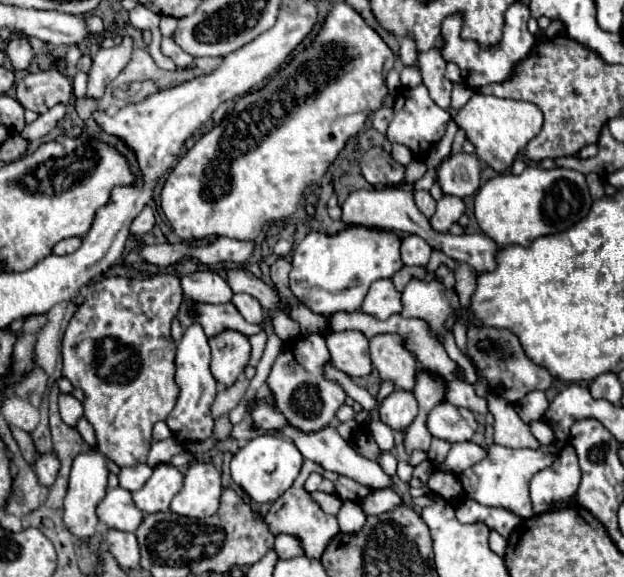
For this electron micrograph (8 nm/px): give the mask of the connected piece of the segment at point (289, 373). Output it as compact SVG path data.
M317 333L301 335L295 341L285 343L267 377L267 387L273 395L275 407L283 413L289 425L301 429L303 433L313 433L327 427L331 419L335 419L337 409L345 403L345 391L337 383L323 377L323 365L327 361L329 351L325 347L325 337Z

